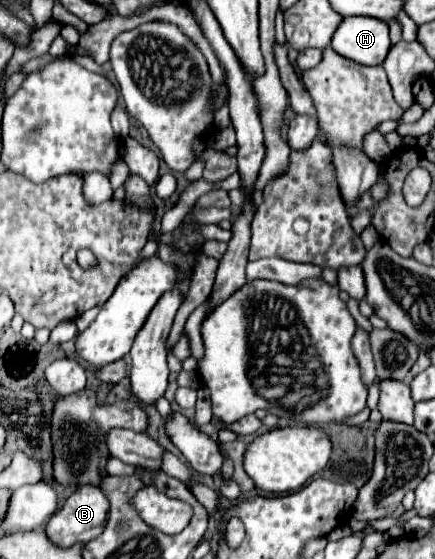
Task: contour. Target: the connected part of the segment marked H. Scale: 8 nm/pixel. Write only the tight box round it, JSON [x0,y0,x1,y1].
[331,17,391,65]

